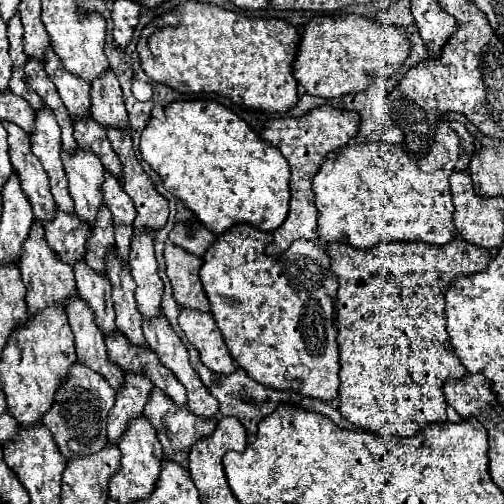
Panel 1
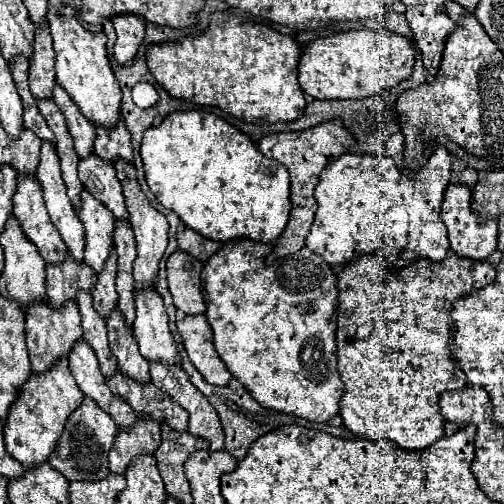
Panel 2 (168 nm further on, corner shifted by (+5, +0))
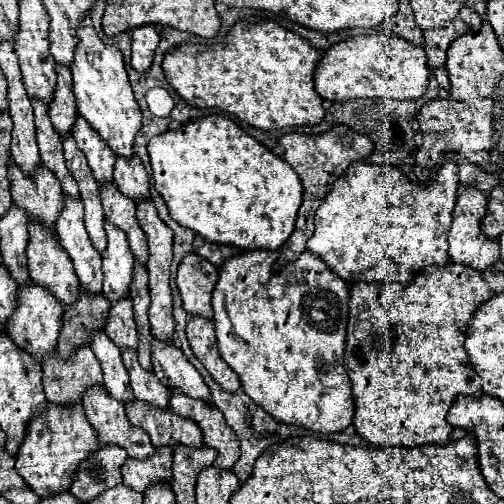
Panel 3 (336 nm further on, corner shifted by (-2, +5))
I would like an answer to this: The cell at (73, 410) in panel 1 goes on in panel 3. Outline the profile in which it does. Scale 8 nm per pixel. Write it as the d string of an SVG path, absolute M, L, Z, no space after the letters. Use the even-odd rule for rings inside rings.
M116 443L100 445L96 451L88 453L88 459L78 465L76 475L72 475L70 491L82 503L86 503L88 499L100 495L100 491L116 487L118 483L122 483L120 465L126 457L128 453L124 451L124 447Z

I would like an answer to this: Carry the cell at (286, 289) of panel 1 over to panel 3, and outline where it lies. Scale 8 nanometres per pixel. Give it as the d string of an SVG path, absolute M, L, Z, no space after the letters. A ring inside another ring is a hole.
M242 251L226 259L218 269L218 281L212 293L214 323L222 359L236 371L242 391L282 423L302 425L312 431L336 433L352 423L354 401L350 379L342 367L346 321L348 321L348 285L322 263L312 251L304 251L296 261L274 271L274 251Z

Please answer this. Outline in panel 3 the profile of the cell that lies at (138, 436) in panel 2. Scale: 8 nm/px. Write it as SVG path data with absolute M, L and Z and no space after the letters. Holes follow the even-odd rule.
M162 445L154 447L154 455L146 459L128 457L122 465L122 479L134 491L144 491L148 485L156 481L172 479L172 447Z

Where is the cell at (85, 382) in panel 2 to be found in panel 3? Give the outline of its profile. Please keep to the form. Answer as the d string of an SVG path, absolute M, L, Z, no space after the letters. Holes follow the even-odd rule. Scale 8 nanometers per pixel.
M104 385L88 387L84 391L82 405L86 409L88 421L98 431L100 443L116 441L128 451L130 457L138 459L152 455L154 447L150 443L150 435L128 421L124 405L112 395L108 395L108 389Z

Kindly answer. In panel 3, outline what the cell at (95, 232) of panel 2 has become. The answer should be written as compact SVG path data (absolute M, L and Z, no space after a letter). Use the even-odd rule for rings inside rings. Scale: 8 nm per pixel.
M104 221L106 229L106 251L102 253L102 271L104 271L104 287L102 293L108 297L110 303L116 303L116 299L122 299L128 295L128 285L132 279L132 265L134 255L128 247L128 237L120 227Z

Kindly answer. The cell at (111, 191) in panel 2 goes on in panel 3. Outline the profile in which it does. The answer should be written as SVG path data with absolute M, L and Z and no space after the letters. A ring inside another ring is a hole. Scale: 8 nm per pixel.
M114 181L98 185L98 191L100 191L100 199L102 199L102 205L104 205L106 219L110 223L114 223L116 227L120 227L122 231L126 231L134 257L140 259L142 263L146 263L148 245L146 245L146 235L140 229L138 219L136 219L134 201L130 197L122 195Z

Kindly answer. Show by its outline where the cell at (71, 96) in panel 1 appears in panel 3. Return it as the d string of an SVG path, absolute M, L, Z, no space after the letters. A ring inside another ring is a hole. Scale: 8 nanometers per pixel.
M76 115L76 123L72 127L72 135L74 135L78 147L84 151L84 155L88 159L88 165L90 165L96 181L98 183L112 181L114 155L106 147L108 143L104 143L104 139L96 131L92 131L90 123L86 123L82 119L82 115Z

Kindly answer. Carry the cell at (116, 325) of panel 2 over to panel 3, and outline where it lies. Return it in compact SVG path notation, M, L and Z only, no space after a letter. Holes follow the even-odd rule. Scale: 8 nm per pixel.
M124 347L122 349L122 361L128 369L128 375L130 375L130 385L134 389L134 397L140 399L140 401L148 401L148 403L154 403L158 407L168 407L168 399L170 399L170 393L168 393L168 387L164 387L160 383L160 379L156 379L154 371L148 371L144 369L140 363L138 363L138 355L136 355L136 349L130 349L130 347Z

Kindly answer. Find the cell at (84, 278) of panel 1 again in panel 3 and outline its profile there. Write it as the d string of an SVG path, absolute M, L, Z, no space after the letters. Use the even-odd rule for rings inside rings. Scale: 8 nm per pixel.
M94 329L90 339L92 339L92 349L102 365L104 385L106 385L108 393L118 401L132 399L134 395L132 395L132 387L128 383L128 371L120 357L120 349L116 349L116 345L104 333L104 329Z

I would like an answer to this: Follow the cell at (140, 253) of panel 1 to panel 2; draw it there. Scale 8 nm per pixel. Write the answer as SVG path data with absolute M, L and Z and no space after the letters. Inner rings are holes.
M137 292L135 298L137 318L133 324L133 336L139 344L141 356L149 362L159 362L165 366L177 362L177 346L167 326L167 312L163 308L161 296L151 292Z

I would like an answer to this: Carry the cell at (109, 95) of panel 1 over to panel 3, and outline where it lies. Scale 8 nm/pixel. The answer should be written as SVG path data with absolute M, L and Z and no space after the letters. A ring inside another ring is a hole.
M116 155L114 183L130 199L150 195L150 191L148 191L148 173L146 173L138 155L132 155L130 159Z

